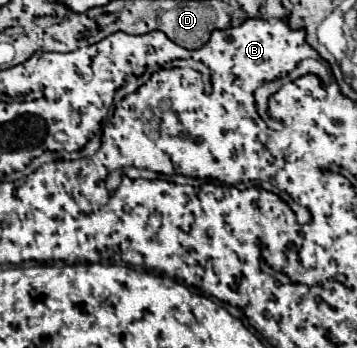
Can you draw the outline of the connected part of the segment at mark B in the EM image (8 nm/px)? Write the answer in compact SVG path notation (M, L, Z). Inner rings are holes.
M250 18L236 28L214 30L208 44L194 52L194 60L210 68L214 96L254 96L254 90L260 84L292 72L300 60L312 57L318 57L318 54L306 44L306 32L302 28L290 28L288 18Z

